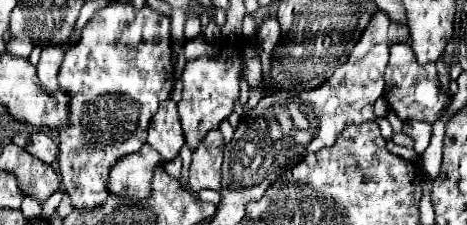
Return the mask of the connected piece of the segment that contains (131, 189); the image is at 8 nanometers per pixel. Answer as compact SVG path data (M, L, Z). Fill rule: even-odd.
M148 143L132 155L126 155L120 159L112 171L108 189L110 193L116 193L116 197L122 197L126 201L142 201L152 195L152 175L154 169L160 167L164 159L160 153L156 153Z

